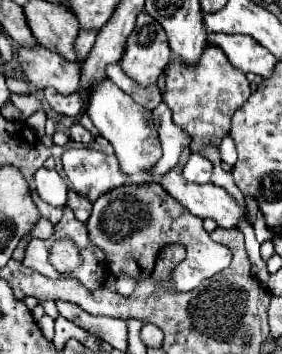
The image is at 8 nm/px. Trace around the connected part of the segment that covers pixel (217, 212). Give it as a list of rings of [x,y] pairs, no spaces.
[[[186,149],[184,155],[182,155],[182,159],[180,159],[180,163],[178,163],[170,173],[166,173],[166,175],[162,177],[160,185],[162,185],[176,201],[180,201],[192,215],[196,215],[196,217],[200,217],[200,219],[214,219],[216,225],[222,227],[222,229],[238,229],[238,225],[240,225],[242,219],[246,219],[246,223],[250,223],[250,221],[248,221],[248,209],[242,207],[242,205],[238,205],[238,201],[236,201],[230,193],[226,193],[222,187],[216,187],[216,185],[212,185],[212,183],[206,183],[206,185],[188,183],[188,181],[184,181],[184,177],[180,177],[180,175],[182,175],[180,169],[182,169],[182,165],[188,161],[188,157],[190,157],[190,151]]]

